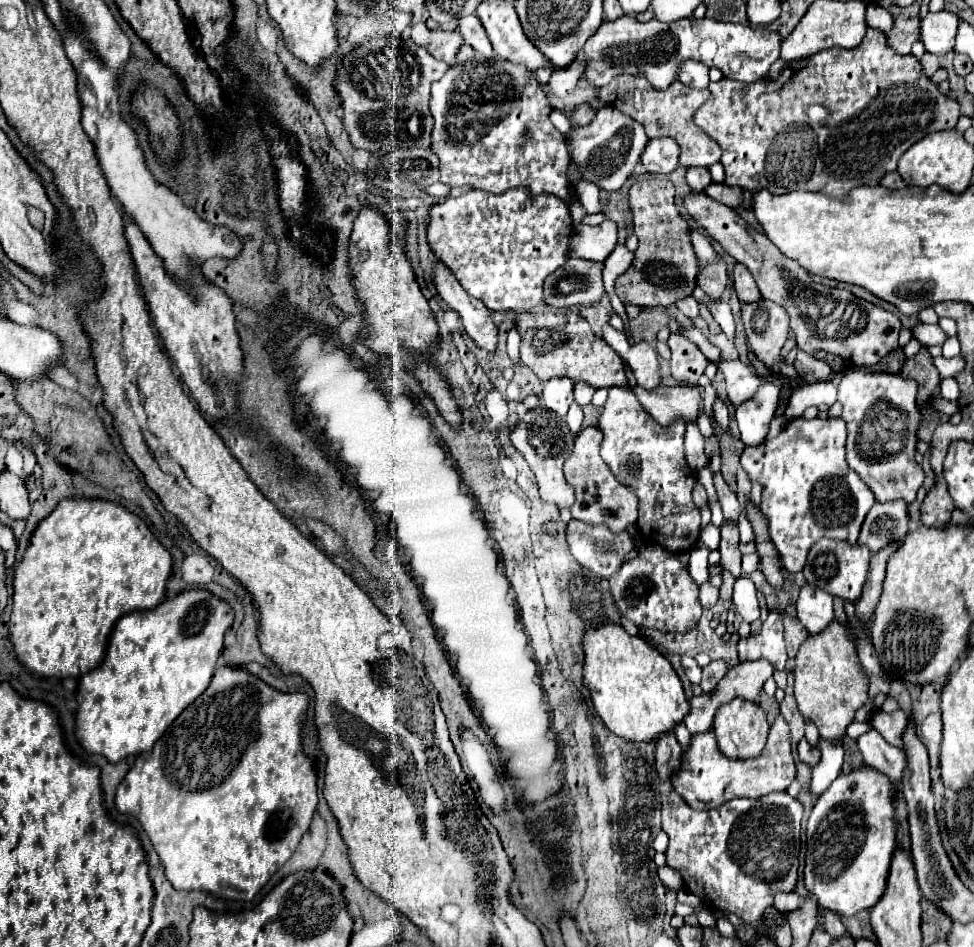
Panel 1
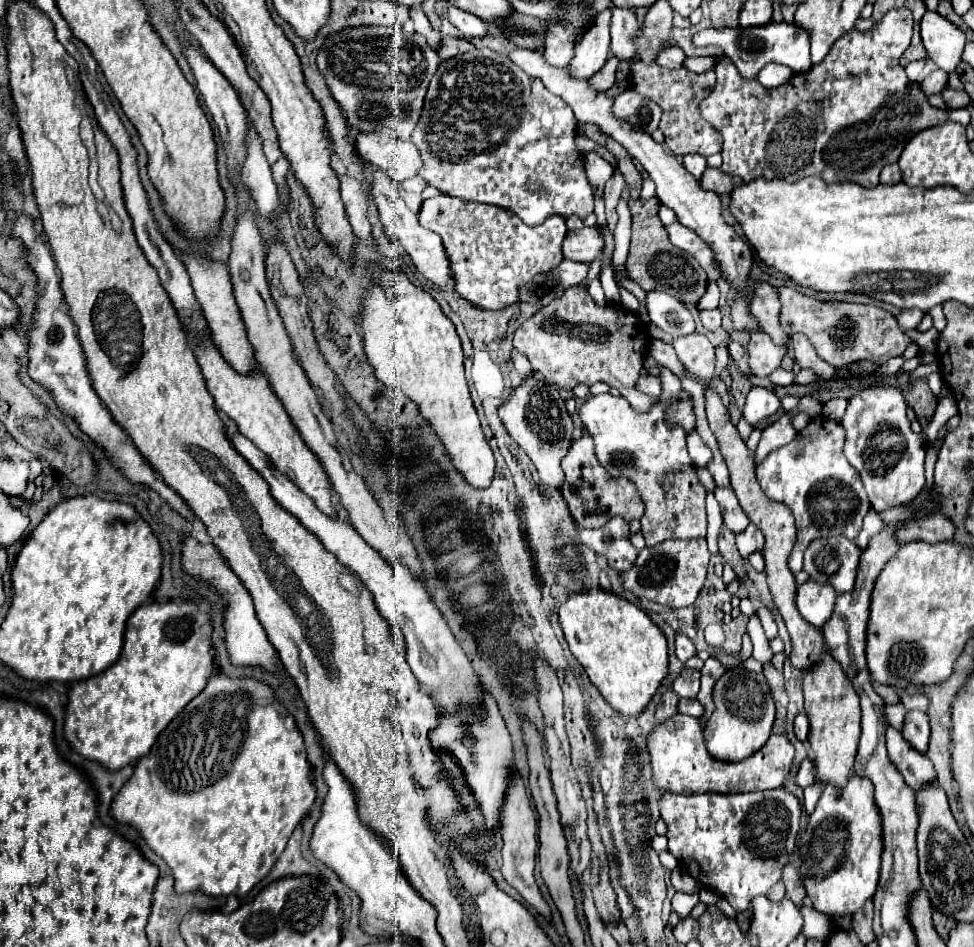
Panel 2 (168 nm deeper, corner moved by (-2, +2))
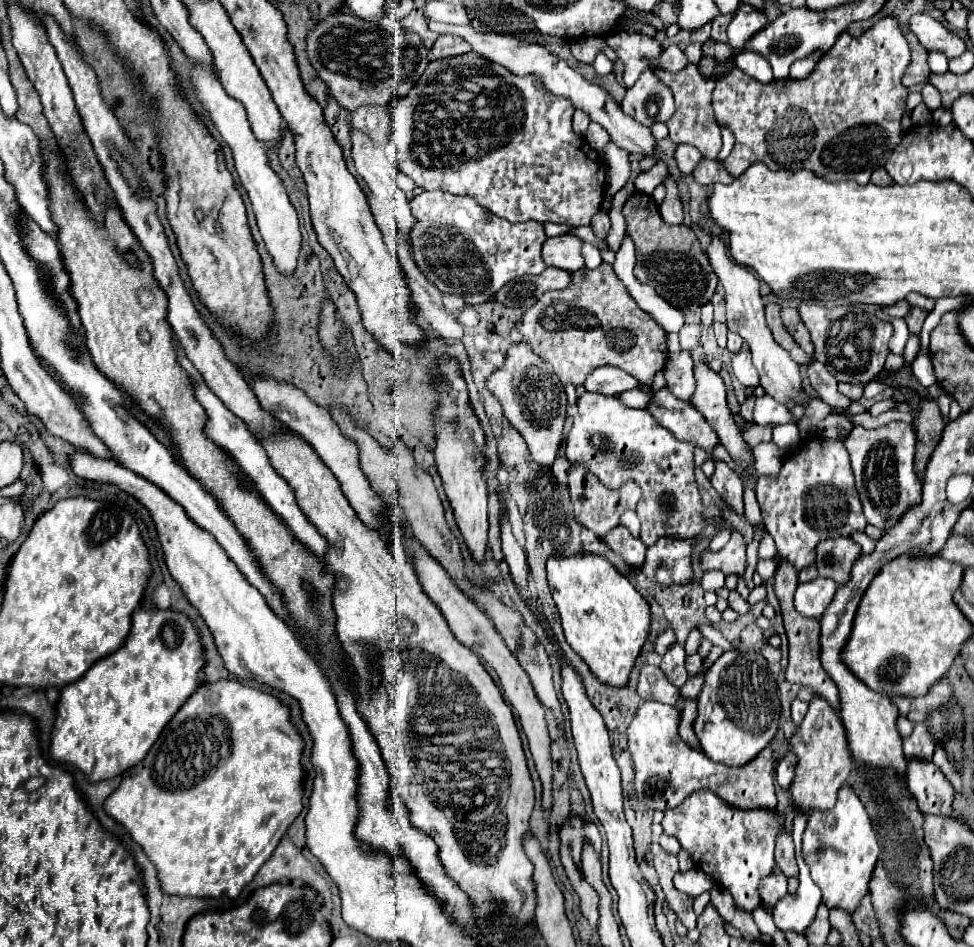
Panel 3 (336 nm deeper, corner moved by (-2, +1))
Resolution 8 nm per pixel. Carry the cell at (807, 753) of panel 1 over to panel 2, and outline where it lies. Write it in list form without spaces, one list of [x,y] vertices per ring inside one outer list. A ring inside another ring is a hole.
[[[798,714],[794,720],[794,734],[800,742],[808,742],[808,730],[810,730],[810,722],[804,714]]]

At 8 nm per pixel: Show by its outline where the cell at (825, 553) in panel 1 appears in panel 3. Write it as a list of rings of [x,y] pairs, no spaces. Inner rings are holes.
[[[850,537],[820,541],[816,557],[816,567],[820,577],[830,577],[838,585],[848,583],[852,565],[860,557],[860,553],[862,553],[860,547],[856,547],[856,543],[852,543]]]

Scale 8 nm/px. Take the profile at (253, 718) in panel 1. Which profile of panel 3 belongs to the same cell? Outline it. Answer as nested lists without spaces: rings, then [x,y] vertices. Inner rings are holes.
[[[234,679],[216,681],[210,685],[204,683],[190,695],[190,699],[180,707],[180,711],[172,717],[172,721],[162,729],[160,737],[156,739],[148,755],[122,775],[122,783],[118,785],[118,789],[104,801],[104,811],[112,819],[116,819],[130,833],[130,837],[144,849],[150,863],[156,867],[160,887],[164,893],[180,895],[180,897],[200,897],[200,899],[222,897],[222,895],[238,897],[240,891],[254,879],[254,875],[264,865],[268,855],[272,855],[272,851],[276,849],[276,843],[280,843],[290,823],[302,811],[302,775],[304,775],[300,765],[302,747],[304,747],[302,737],[296,731],[296,727],[290,723],[290,709],[282,705],[276,697]]]

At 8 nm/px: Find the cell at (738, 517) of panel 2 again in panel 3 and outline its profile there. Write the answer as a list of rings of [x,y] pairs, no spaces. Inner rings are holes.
[[[714,459],[716,471],[710,479],[712,487],[720,493],[720,497],[734,507],[738,513],[744,513],[744,503],[742,503],[742,479],[720,459]]]

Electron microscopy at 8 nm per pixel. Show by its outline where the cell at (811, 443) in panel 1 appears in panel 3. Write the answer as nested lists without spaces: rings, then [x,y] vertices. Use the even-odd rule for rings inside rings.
[[[818,439],[818,443],[820,443],[818,451],[806,451],[806,453],[794,451],[784,461],[784,467],[776,479],[760,477],[756,481],[756,497],[762,509],[762,521],[768,533],[772,535],[772,539],[776,541],[778,559],[792,563],[798,571],[816,561],[816,545],[822,539],[850,537],[852,533],[864,531],[866,527],[866,519],[860,507],[860,499],[856,495],[846,447],[842,445],[842,441],[832,441],[832,439]]]

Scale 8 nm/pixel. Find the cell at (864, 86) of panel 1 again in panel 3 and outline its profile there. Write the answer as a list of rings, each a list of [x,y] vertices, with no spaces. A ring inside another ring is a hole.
[[[882,17],[872,29],[860,37],[844,33],[836,45],[822,55],[814,71],[806,79],[774,79],[760,83],[748,77],[738,67],[732,67],[714,89],[712,105],[716,121],[726,125],[736,135],[732,153],[724,159],[724,167],[732,177],[742,175],[752,163],[762,161],[768,169],[814,171],[824,181],[846,181],[852,179],[860,185],[870,181],[872,171],[884,167],[892,151],[900,143],[900,121],[906,105],[908,91],[900,83],[910,63],[910,47],[896,23],[896,17]]]

